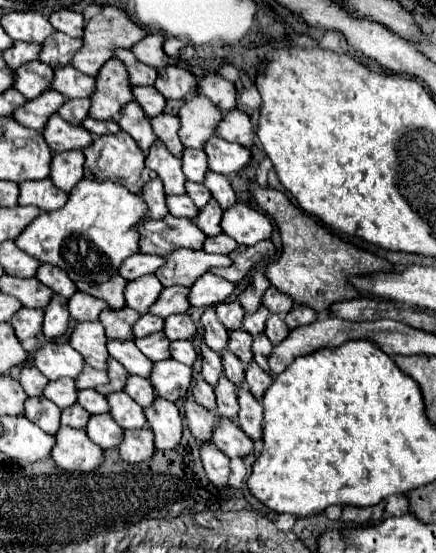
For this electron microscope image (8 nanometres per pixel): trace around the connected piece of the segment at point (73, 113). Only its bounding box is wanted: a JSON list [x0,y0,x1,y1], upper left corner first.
[61,99,91,125]

